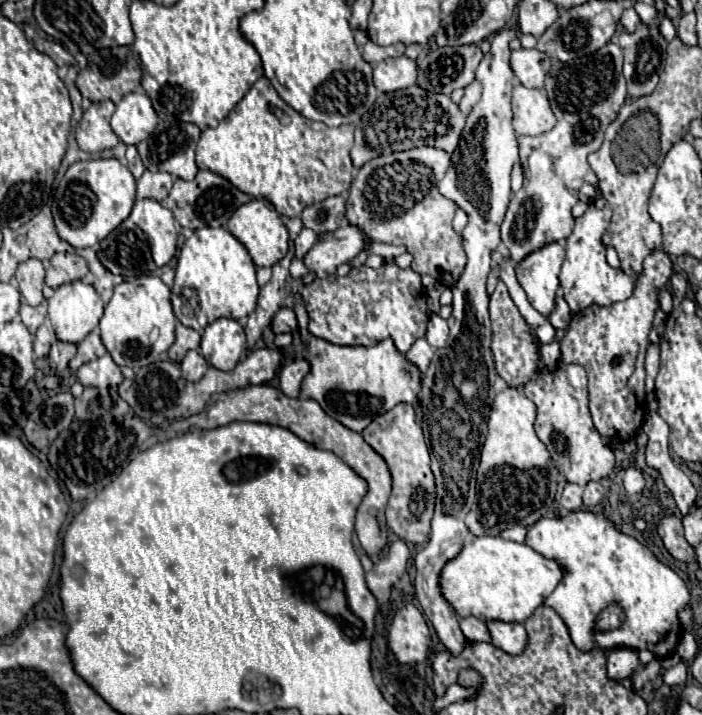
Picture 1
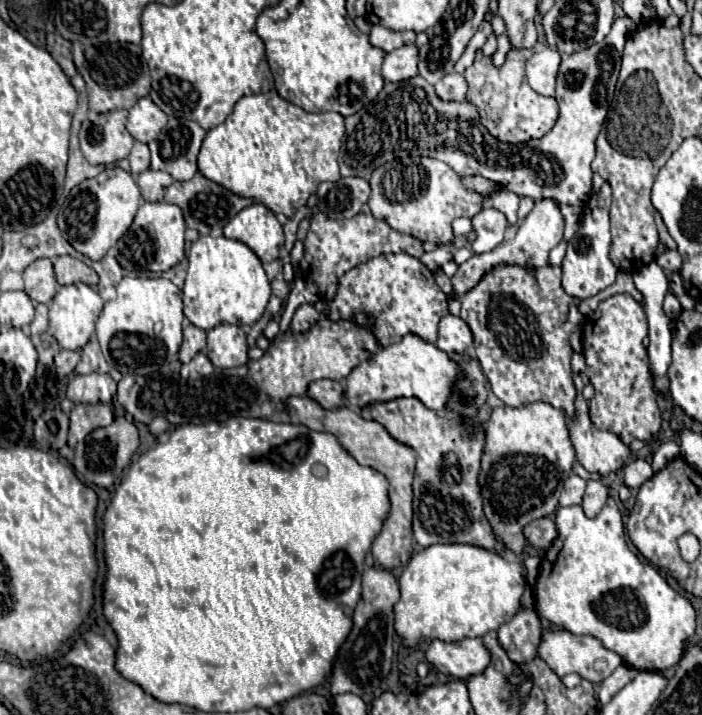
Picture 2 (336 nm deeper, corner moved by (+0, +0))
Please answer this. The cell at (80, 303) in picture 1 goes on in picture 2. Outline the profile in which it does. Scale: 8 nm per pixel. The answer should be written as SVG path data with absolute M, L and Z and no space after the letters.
M71 284L61 286L55 294L55 298L49 304L49 332L57 338L61 348L67 350L79 350L87 344L91 334L95 332L95 320L103 310L101 296L87 284Z

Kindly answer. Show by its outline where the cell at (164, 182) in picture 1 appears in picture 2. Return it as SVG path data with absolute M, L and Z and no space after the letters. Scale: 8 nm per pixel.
M145 170L137 178L141 194L147 202L163 200L163 194L171 182L173 182L173 178L167 172L153 172L153 170Z

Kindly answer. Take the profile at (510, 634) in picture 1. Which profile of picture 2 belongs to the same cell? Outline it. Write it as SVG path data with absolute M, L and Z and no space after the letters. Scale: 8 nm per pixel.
M543 630L537 654L539 654L539 658L543 658L547 662L547 666L557 676L577 672L589 682L605 680L617 666L623 664L623 658L619 654L615 654L615 652L609 652L607 648L601 648L599 640L593 640L591 636L575 636L575 634L567 632L567 630Z

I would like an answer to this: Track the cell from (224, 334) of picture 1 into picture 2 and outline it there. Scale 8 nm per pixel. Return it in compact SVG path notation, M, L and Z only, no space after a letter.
M219 324L207 332L207 358L217 368L237 368L247 364L245 332L233 324Z

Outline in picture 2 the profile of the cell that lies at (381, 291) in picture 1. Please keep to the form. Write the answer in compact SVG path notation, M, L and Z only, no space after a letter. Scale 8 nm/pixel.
M387 254L371 258L339 280L337 294L327 304L327 318L349 320L357 324L357 314L367 314L373 322L365 324L373 332L379 346L399 342L405 334L415 334L425 342L437 342L437 324L447 310L447 296L435 284L433 274L409 254Z

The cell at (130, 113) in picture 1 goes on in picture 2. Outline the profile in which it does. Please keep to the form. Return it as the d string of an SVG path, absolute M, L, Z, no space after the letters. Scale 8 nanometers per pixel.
M145 96L137 100L137 104L129 110L125 126L135 140L147 144L149 140L157 138L157 134L165 124L167 124L167 114L161 108L157 108L149 96Z

